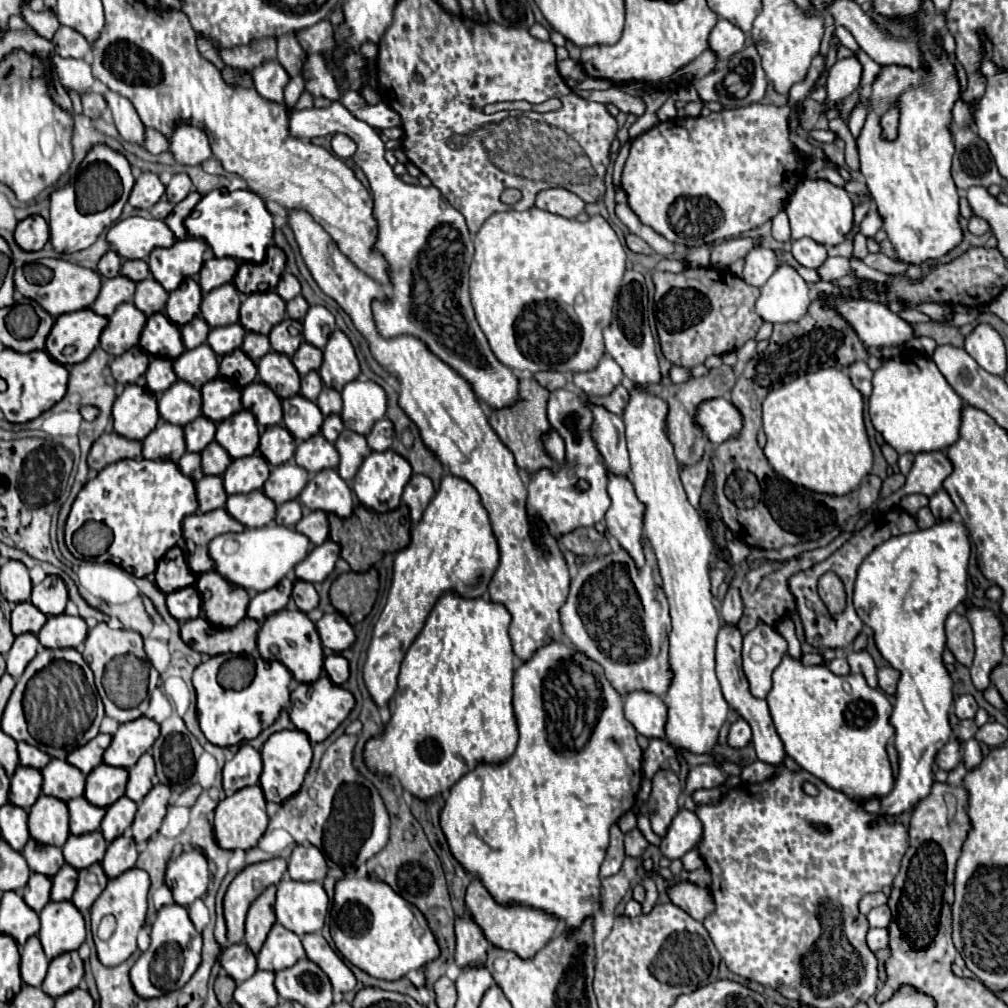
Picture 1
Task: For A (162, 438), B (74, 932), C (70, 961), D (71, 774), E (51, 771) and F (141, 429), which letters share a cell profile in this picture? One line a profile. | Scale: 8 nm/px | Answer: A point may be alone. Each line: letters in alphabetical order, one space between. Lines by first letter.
A
B
C
D E
F

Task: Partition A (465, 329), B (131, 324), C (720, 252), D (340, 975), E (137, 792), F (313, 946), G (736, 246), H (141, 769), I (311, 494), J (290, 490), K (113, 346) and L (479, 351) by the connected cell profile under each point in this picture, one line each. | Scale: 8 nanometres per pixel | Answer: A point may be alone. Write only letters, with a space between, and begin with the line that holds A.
A L
B K
C G
D F
E H
I
J

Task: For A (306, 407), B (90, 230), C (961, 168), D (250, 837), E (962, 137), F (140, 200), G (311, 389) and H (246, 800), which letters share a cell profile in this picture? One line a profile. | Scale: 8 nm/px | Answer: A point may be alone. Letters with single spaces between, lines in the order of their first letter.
A
B
C E
D H
F
G

